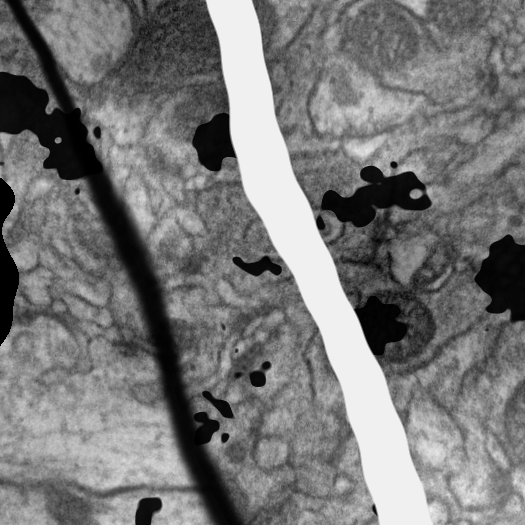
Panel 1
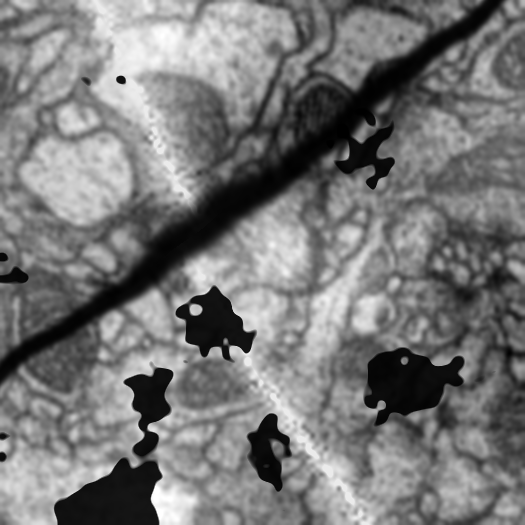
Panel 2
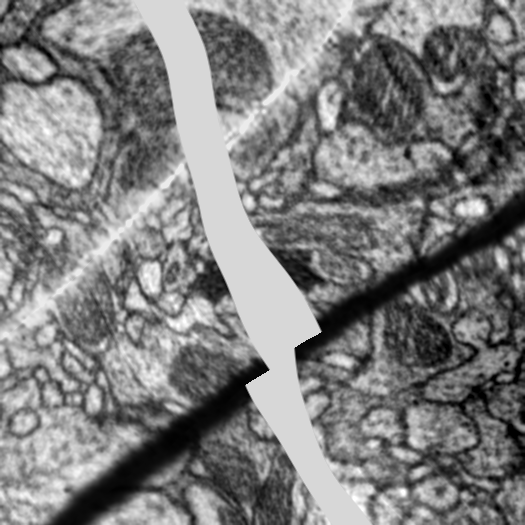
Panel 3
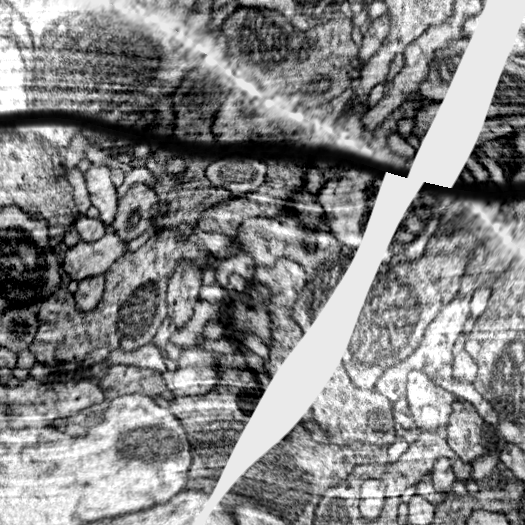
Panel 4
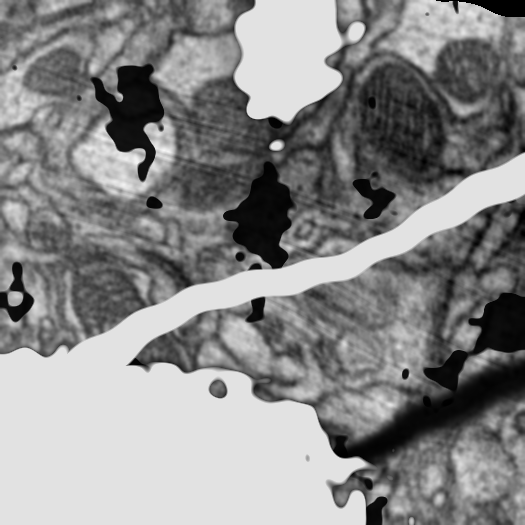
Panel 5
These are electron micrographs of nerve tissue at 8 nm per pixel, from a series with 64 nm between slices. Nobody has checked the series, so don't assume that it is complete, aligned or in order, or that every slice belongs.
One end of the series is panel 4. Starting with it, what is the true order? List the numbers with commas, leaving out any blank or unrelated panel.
4, 1, 3, 5, 2

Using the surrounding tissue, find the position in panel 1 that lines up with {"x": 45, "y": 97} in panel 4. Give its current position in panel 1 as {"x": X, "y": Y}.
{"x": 138, "y": 55}

